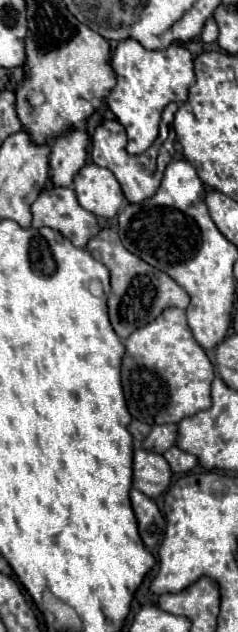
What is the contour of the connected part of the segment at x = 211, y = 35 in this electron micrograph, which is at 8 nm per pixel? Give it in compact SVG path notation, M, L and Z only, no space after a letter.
M213 17L205 23L201 37L203 37L203 41L205 41L205 43L215 43L217 41L217 23L215 23L215 19L213 19Z

